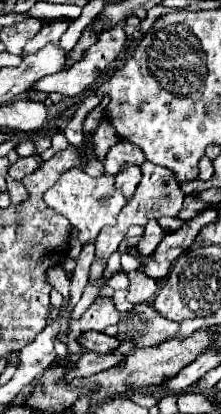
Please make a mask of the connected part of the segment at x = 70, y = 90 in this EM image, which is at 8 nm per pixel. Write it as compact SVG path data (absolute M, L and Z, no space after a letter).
M115 26L111 30L105 30L97 42L83 52L83 58L69 68L49 74L37 84L33 84L33 90L41 92L59 92L63 96L79 96L85 92L87 86L93 84L93 80L99 76L101 70L105 70L121 52L125 44L125 32L123 26Z

